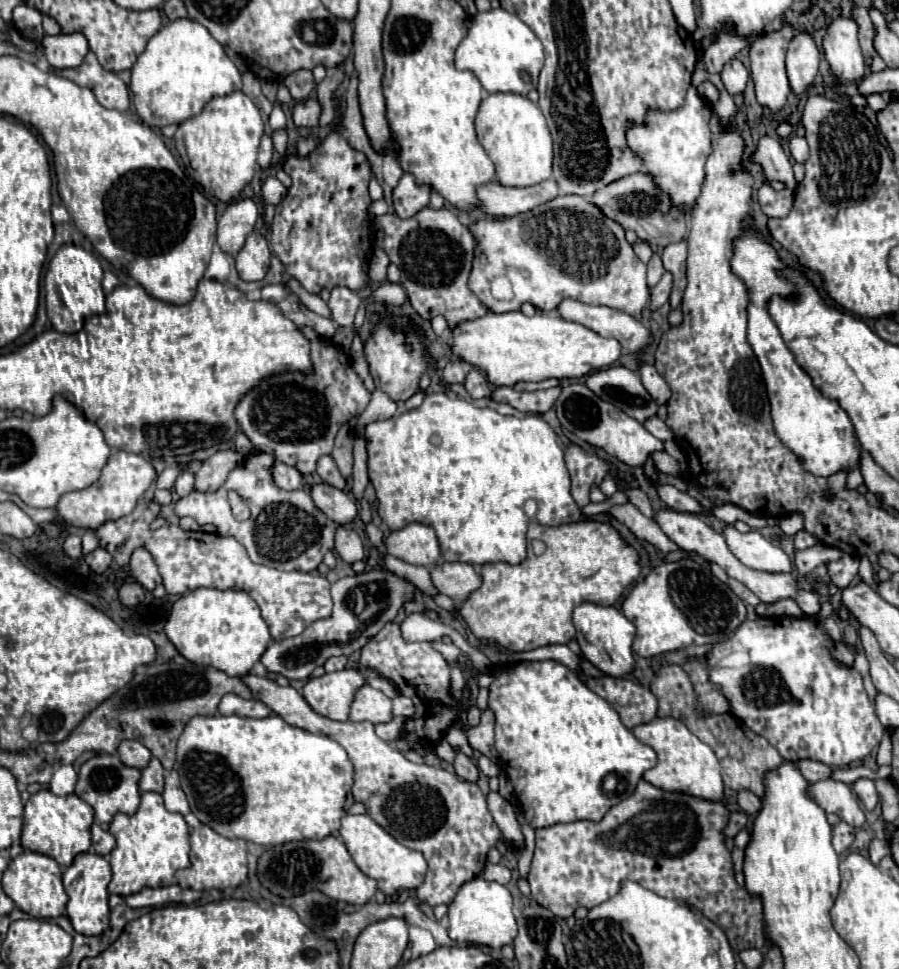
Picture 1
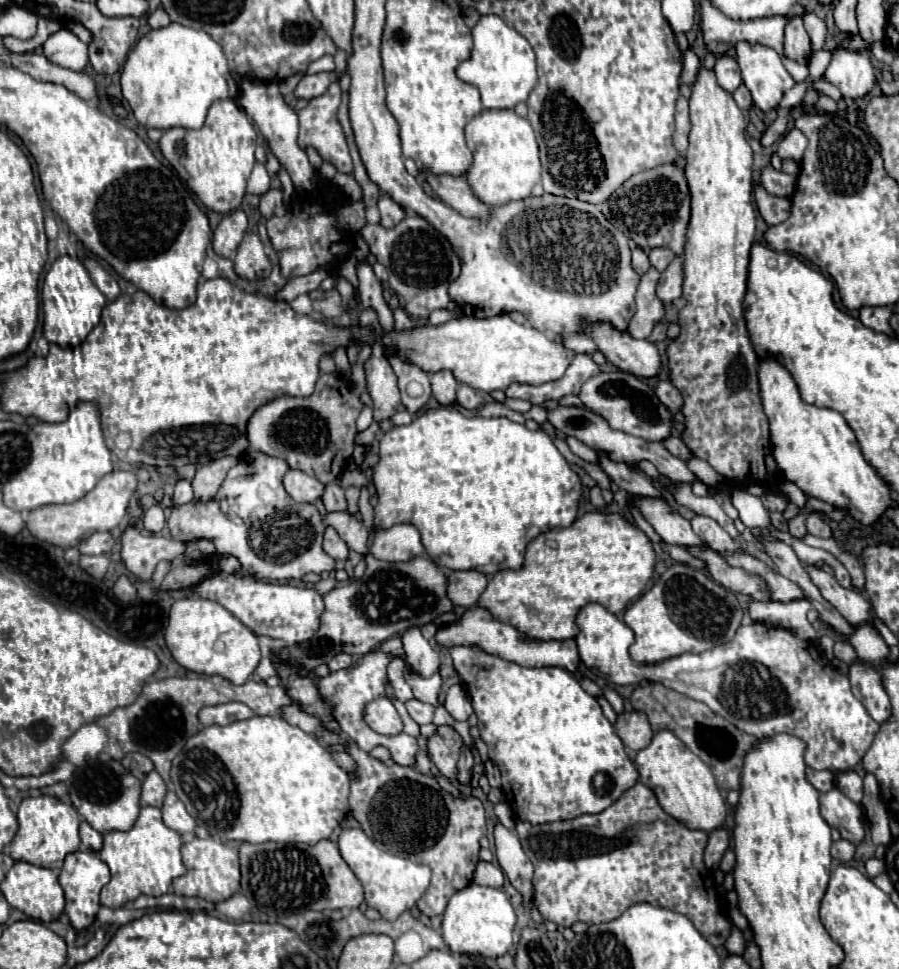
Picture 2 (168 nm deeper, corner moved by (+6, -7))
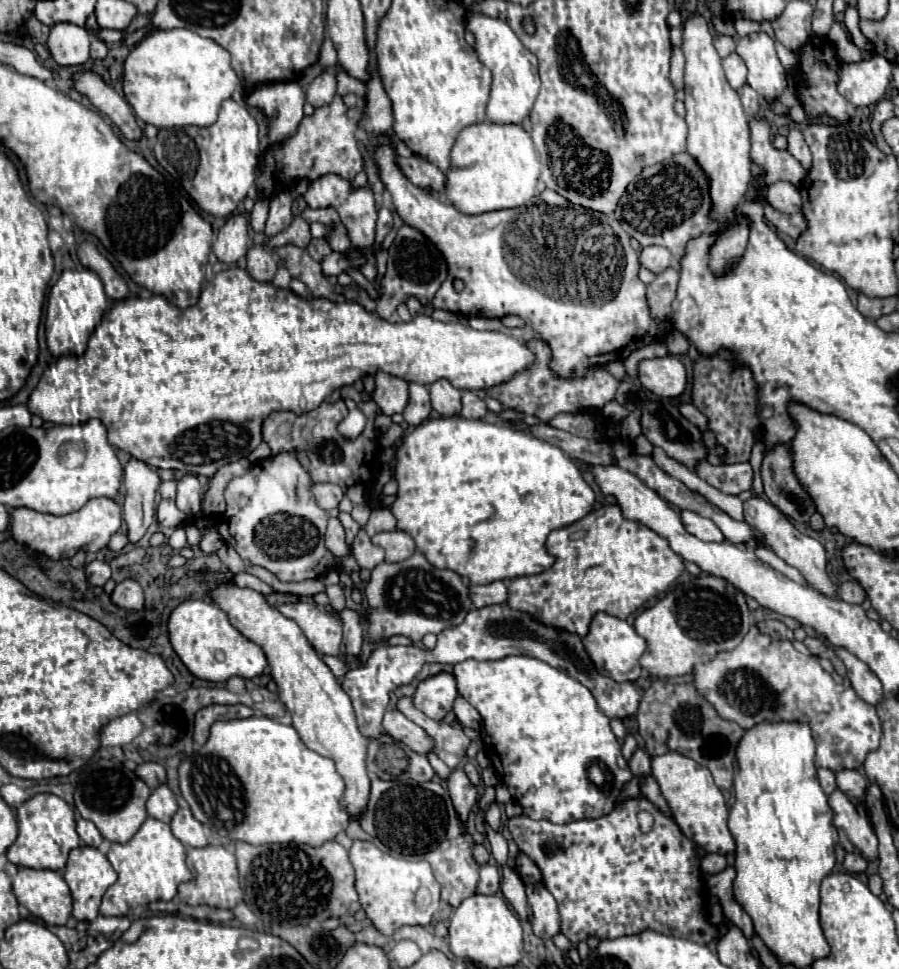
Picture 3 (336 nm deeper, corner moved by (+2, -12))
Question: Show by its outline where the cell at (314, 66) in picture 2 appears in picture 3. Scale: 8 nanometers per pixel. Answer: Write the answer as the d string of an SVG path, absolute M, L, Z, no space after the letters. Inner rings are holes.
M325 39L323 47L321 47L321 57L319 57L319 65L323 69L333 69L337 65L337 53L335 53L335 47L329 39Z

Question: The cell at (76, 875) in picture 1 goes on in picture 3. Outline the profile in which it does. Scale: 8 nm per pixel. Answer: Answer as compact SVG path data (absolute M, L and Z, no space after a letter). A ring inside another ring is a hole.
M77 847L69 853L69 861L63 873L71 895L73 895L73 917L77 921L95 921L99 915L99 905L101 905L101 897L107 891L107 887L111 887L117 881L117 873L111 867L111 863L107 861L107 857L95 849L95 847Z

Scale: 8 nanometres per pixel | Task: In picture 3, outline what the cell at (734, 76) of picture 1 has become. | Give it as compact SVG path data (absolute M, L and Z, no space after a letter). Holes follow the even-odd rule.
M733 53L729 57L723 59L723 71L725 71L725 77L727 77L727 83L733 87L733 89L739 89L743 83L745 83L745 77L747 77L747 67L743 63L743 59Z

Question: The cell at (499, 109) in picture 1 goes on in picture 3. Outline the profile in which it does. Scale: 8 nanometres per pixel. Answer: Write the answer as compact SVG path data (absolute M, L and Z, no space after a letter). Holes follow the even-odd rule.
M489 121L475 123L465 127L455 141L445 197L467 215L523 207L535 197L539 173L541 165L535 145L521 125L499 125Z

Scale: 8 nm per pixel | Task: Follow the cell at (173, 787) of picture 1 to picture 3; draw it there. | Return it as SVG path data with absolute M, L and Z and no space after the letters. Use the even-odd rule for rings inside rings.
M179 809L175 813L175 817L171 821L171 831L185 845L191 845L191 847L205 847L207 845L203 825L191 815L189 809Z

